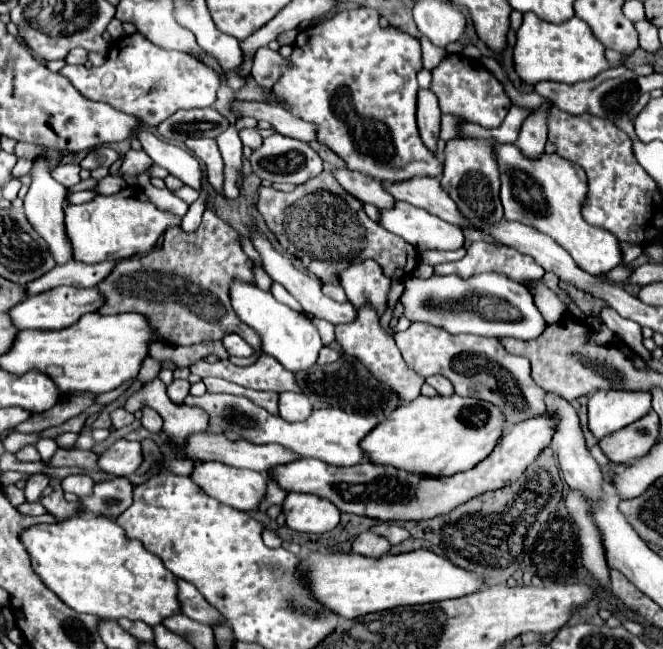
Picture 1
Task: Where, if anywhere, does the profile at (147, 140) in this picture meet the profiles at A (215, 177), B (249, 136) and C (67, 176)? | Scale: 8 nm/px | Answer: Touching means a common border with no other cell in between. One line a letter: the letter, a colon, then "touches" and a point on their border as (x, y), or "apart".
A: touches (195, 158)
B: apart
C: apart

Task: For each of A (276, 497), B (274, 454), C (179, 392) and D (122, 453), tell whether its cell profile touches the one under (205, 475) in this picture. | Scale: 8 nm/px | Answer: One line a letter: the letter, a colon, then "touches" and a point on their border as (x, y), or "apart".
A: touches (265, 492)
B: touches (234, 466)
C: apart
D: apart

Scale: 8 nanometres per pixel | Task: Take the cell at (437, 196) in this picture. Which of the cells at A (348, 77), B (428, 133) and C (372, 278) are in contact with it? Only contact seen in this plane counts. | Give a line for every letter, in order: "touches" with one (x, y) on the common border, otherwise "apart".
A: touches (410, 178)
B: apart
C: apart

